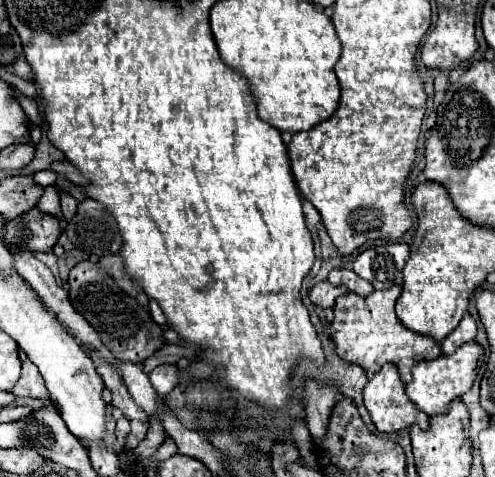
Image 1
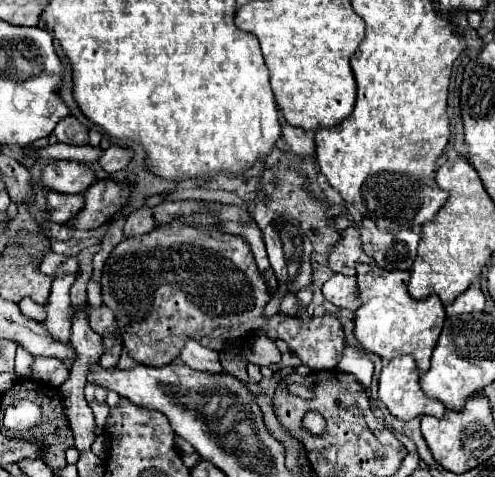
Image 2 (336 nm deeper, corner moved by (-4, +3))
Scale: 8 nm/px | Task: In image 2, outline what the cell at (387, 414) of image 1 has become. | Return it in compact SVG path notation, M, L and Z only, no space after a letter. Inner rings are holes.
M398 356L384 364L378 398L394 418L412 420L424 414L434 418L444 416L444 404L424 396L418 386L418 378L420 372L412 356Z

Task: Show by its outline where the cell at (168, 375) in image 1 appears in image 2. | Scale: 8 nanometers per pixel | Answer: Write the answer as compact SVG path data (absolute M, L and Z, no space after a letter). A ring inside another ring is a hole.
M188 340L186 346L180 352L180 360L194 368L194 370L208 370L208 372L222 372L222 364L220 358L214 350L202 346L196 340Z

